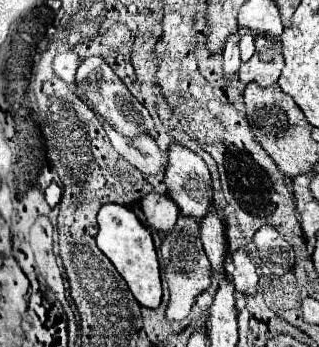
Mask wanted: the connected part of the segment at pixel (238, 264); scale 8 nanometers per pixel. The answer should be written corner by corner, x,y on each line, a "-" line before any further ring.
237,251
233,253
233,265
235,265
235,271
233,271
233,285
235,285
235,291
243,293
243,295
257,295
257,273
255,273
255,265
251,263
249,255
245,251

